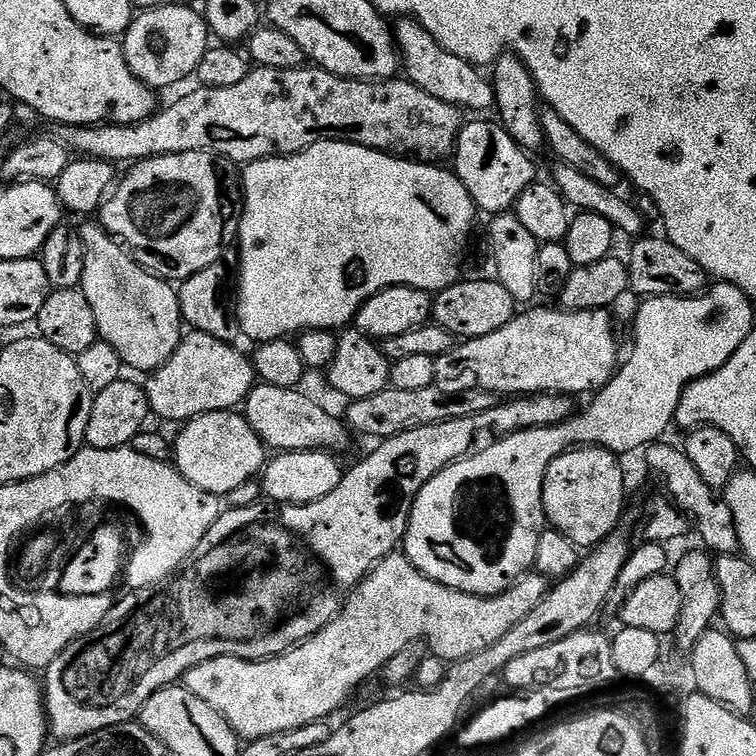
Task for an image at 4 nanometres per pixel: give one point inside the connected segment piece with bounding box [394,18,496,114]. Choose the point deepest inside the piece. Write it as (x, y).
(443, 75)

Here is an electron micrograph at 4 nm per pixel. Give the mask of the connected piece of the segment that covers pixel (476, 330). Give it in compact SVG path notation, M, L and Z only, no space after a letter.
M461 278L449 288L443 288L442 291L435 293L432 296L432 314L430 317L431 323L436 324L444 332L449 332L454 338L459 338L461 341L477 340L486 334L494 334L494 330L502 330L502 326L506 326L512 321L513 316L517 315L518 305L509 293L506 291L506 286L502 286L495 278L488 280L467 280Z

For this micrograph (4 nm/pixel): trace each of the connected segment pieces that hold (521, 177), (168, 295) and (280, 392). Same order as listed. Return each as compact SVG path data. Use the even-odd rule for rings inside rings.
M472 118L469 124L467 121L461 127L454 149L454 161L456 160L454 171L456 177L462 182L462 186L466 186L470 198L476 203L481 213L499 214L515 209L522 190L526 190L526 186L537 183L538 176L536 176L535 166L532 165L533 157L525 149L520 148L518 142L514 142L514 138L503 124L499 122L491 124L490 121L484 119L488 118Z
M88 223L92 224L78 232L84 253L79 289L86 302L90 302L90 310L94 310L96 335L118 350L120 360L129 369L151 374L172 357L182 339L177 289L169 281L146 271L99 223Z
M260 382L252 393L244 399L242 415L245 422L258 434L258 438L269 449L282 452L314 452L317 450L337 450L350 436L349 429L340 424L319 404L311 400L304 390L270 386Z

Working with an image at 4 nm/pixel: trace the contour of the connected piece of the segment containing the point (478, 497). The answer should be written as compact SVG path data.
M716 282L711 285L703 294L699 296L653 296L645 299L644 304L636 312L636 321L632 324L632 353L628 356L628 361L619 365L618 371L605 388L600 389L591 397L592 400L584 409L577 411L566 422L562 422L558 426L550 426L549 428L531 428L530 430L522 430L518 434L510 434L504 436L498 442L494 442L494 446L490 446L481 452L473 452L464 460L458 460L455 464L449 464L443 468L434 478L430 478L430 482L426 482L422 486L422 490L416 496L415 502L412 504L412 513L408 519L408 529L402 541L403 555L408 557L408 561L412 563L416 569L422 574L426 574L434 582L438 582L447 588L453 588L459 592L465 592L471 596L497 596L502 594L509 588L511 584L516 583L521 576L525 575L535 565L536 555L538 554L538 538L541 532L545 531L546 521L544 519L544 503L542 502L542 490L544 489L544 475L550 466L550 462L555 456L562 452L570 452L574 448L581 446L595 446L604 448L608 452L617 454L625 454L624 452L636 452L648 448L649 445L657 443L661 439L660 436L669 427L673 427L676 419L676 411L678 410L678 402L682 398L682 394L686 390L688 384L692 384L698 378L708 376L712 372L716 372L722 365L733 356L738 350L738 346L742 346L742 342L746 342L746 338L754 330L752 324L752 312L754 306L746 298L746 294L742 294L742 290L738 290L738 286L733 284L725 284Z

